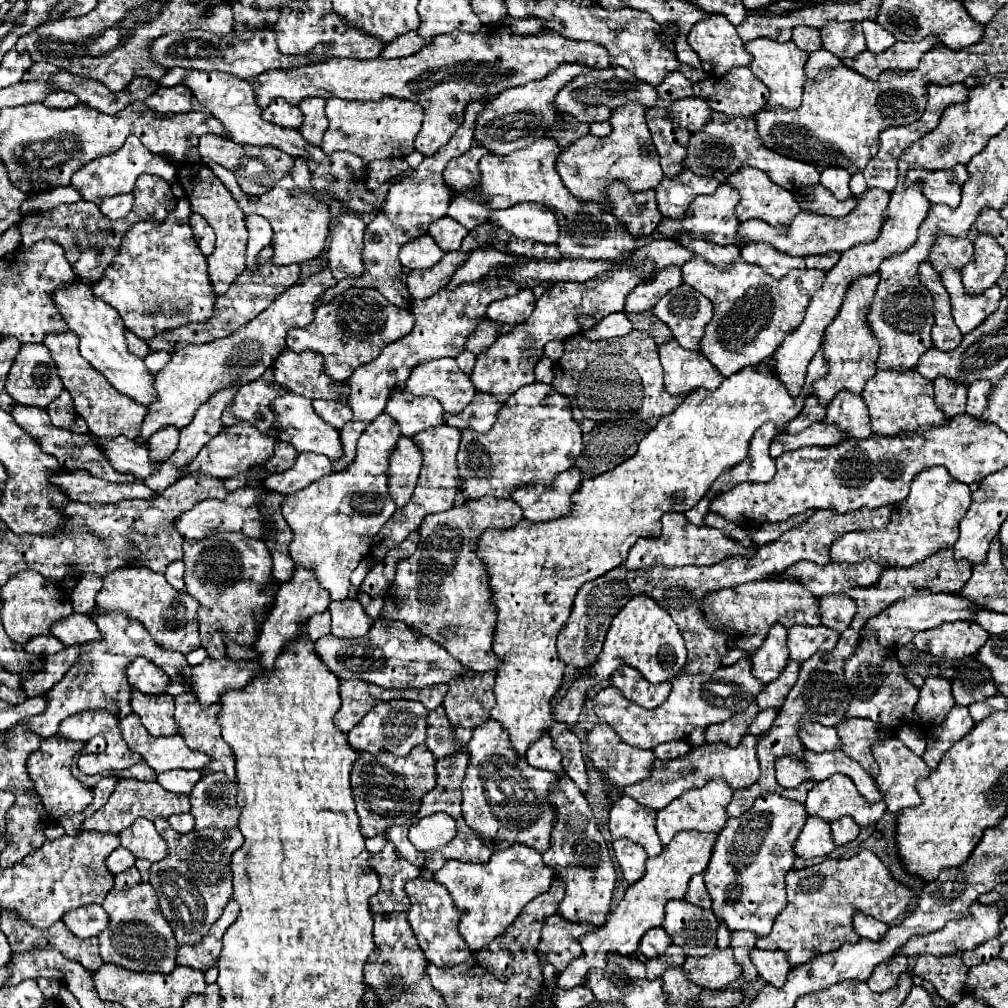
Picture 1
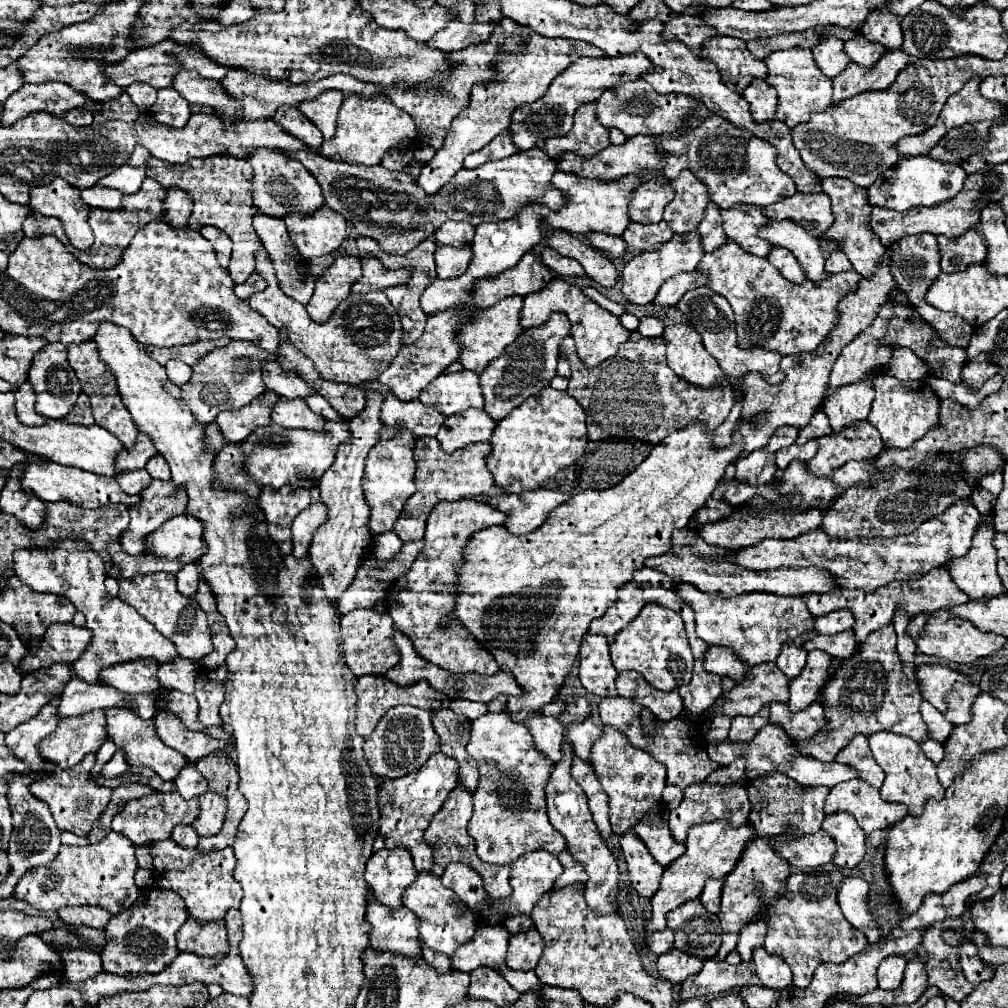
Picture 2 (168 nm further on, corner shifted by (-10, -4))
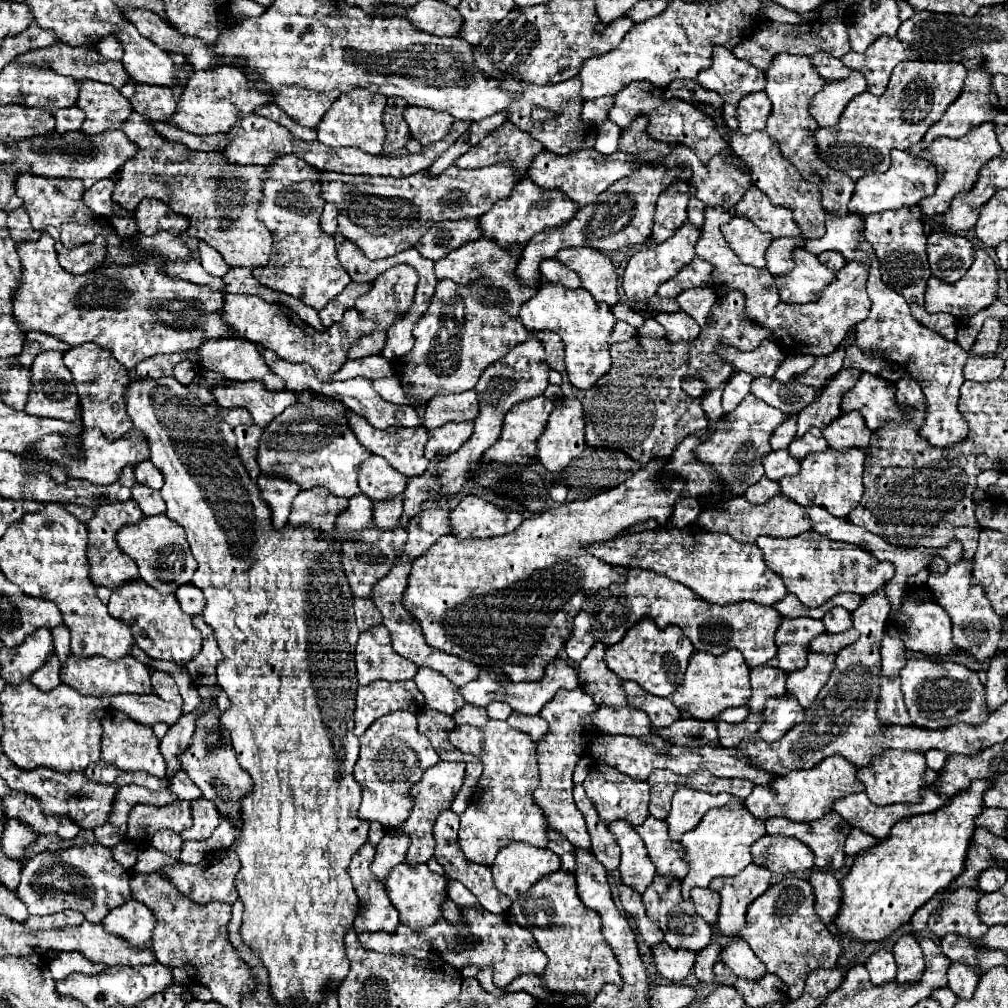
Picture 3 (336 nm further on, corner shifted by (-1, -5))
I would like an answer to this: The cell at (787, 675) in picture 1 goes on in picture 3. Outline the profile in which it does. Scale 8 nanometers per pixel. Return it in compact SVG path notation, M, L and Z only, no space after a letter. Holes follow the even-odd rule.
M809 652L809 662L805 668L795 670L787 676L787 694L797 698L803 708L809 708L819 690L825 686L835 664L835 654Z

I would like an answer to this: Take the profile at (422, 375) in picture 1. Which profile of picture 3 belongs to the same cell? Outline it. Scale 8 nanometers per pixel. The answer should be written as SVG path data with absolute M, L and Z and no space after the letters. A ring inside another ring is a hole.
M475 390L459 394L437 394L425 406L425 428L433 430L447 422L475 420L479 414L479 404Z

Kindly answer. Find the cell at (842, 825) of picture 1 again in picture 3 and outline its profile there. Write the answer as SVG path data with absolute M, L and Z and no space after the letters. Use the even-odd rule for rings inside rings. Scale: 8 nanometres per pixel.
M827 812L815 822L791 822L787 818L769 818L767 834L793 836L805 842L815 854L815 866L819 870L835 872L845 864L845 840L851 826L843 822L837 812Z

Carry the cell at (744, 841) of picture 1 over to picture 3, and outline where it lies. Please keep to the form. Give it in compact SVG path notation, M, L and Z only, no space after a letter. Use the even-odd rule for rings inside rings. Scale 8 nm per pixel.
M715 936L715 940L703 948L699 954L697 954L697 960L695 960L695 968L693 968L693 974L697 976L697 980L701 982L711 982L715 978L713 974L713 964L719 960L719 952L721 952L721 940L723 936Z

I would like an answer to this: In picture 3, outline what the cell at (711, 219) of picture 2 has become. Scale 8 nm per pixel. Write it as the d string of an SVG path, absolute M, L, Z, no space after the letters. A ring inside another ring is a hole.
M691 190L691 202L687 206L687 214L689 214L689 222L695 228L703 228L703 222L705 222L705 206L703 206L703 202L699 202L695 198L695 192L693 190Z

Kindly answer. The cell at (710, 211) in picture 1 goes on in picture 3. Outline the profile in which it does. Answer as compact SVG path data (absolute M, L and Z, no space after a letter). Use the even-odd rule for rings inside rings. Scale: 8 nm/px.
M737 214L721 226L721 232L743 264L757 268L765 266L765 250L773 240L771 234L757 230L749 218Z

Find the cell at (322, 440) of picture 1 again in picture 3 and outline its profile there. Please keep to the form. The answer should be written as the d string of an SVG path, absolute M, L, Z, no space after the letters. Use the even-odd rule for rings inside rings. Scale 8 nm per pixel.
M233 382L229 386L215 386L215 400L223 408L247 408L257 426L267 426L287 406L295 404L291 390L267 392L261 382Z

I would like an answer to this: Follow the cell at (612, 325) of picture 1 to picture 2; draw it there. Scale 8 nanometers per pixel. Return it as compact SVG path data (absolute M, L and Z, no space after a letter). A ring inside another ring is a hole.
M646 317L640 321L640 327L638 327L638 333L644 335L644 337L660 337L664 331L664 323L656 317Z

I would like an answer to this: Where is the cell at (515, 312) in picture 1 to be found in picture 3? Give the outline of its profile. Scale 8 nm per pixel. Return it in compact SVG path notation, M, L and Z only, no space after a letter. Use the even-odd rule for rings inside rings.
M543 282L537 294L521 306L519 318L529 332L551 330L557 332L565 344L565 366L569 374L569 382L577 388L591 388L601 374L605 374L611 366L609 356L609 340L615 326L615 316L611 314L607 304L599 304L587 294L585 288L565 288L559 284Z

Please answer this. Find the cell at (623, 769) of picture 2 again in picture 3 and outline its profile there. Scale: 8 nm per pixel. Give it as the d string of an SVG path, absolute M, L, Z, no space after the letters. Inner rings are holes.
M597 762L591 766L589 776L583 782L583 788L591 802L595 804L599 818L603 824L613 824L617 820L625 820L631 826L643 824L643 820L649 816L649 782L647 780L635 780L623 772L619 772L615 766L607 766L605 762Z

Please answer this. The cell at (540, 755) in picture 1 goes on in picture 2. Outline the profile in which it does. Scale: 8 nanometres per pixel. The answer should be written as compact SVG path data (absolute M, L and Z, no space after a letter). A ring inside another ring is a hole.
M536 715L526 719L526 727L532 731L532 737L536 741L536 749L540 749L542 755L550 757L554 763L562 757L562 737L564 727L554 717Z

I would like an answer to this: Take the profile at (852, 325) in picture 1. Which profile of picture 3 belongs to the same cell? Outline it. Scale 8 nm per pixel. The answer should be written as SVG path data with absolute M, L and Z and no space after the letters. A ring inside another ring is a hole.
M841 412L829 426L823 428L827 444L835 450L845 450L851 446L865 448L871 440L871 430L867 430L863 416L859 412Z

